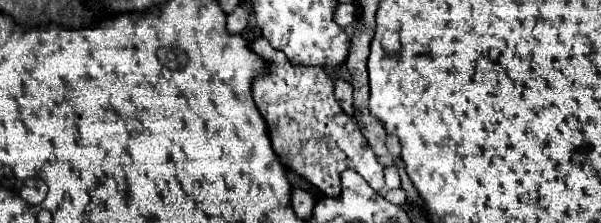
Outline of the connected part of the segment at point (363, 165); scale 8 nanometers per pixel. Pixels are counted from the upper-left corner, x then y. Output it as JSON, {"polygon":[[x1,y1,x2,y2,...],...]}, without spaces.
{"polygon":[[266,39,254,41,252,49,272,63,272,69,254,81,252,93,282,165,308,179,332,199,340,195,340,174,344,169,354,169,372,189,382,191,384,167,378,163,374,151,360,133,356,119,346,115,334,99,334,81,330,75,322,67,296,67]]}

